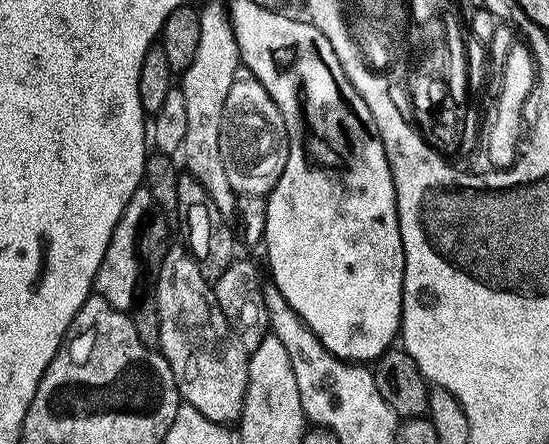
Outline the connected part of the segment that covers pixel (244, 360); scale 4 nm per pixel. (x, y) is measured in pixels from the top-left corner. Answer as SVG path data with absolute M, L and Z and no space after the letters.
M177 246L170 247L160 272L156 273L155 280L157 280L157 304L155 304L155 310L161 319L161 347L159 351L171 366L171 374L175 374L175 382L177 383L177 389L181 391L182 401L184 401L186 405L194 407L199 414L203 414L203 416L210 419L211 422L226 426L236 425L243 414L245 399L248 394L248 368L250 357L242 350L233 333L230 332L227 318L223 314L223 310L217 301L217 293L214 285L207 278L203 278L203 270L201 269L200 263L198 263L188 247L185 246L181 246L181 248L177 248Z

